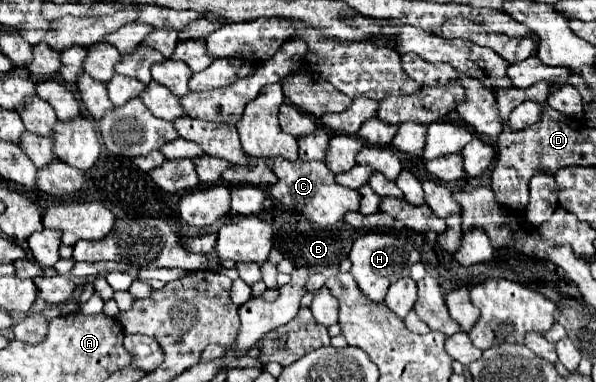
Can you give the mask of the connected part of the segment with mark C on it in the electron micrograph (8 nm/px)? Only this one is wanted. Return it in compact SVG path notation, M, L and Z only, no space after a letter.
M274 159L274 169L278 177L276 185L268 187L268 193L276 197L282 205L298 211L304 219L308 219L314 225L330 227L338 223L348 211L360 209L360 193L348 187L342 187L336 183L334 173L322 163L322 161L288 161L288 159Z

